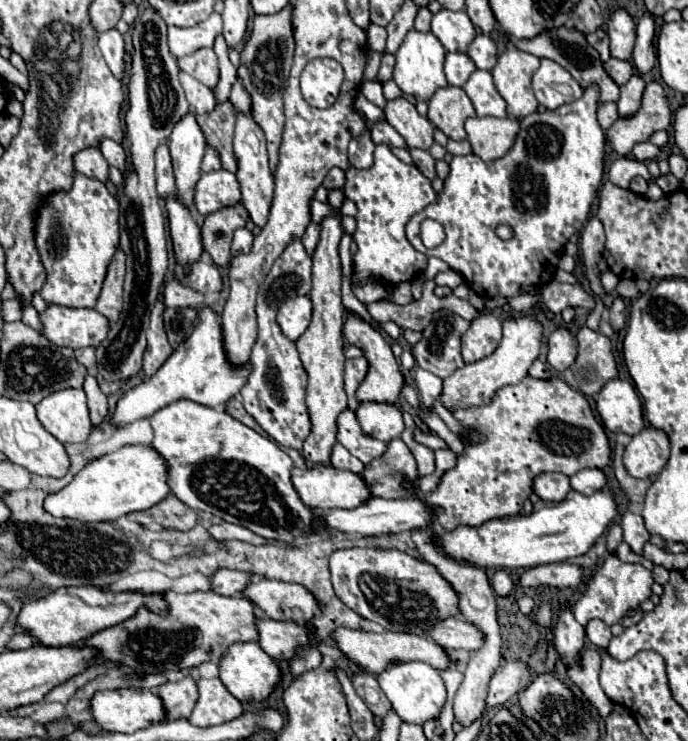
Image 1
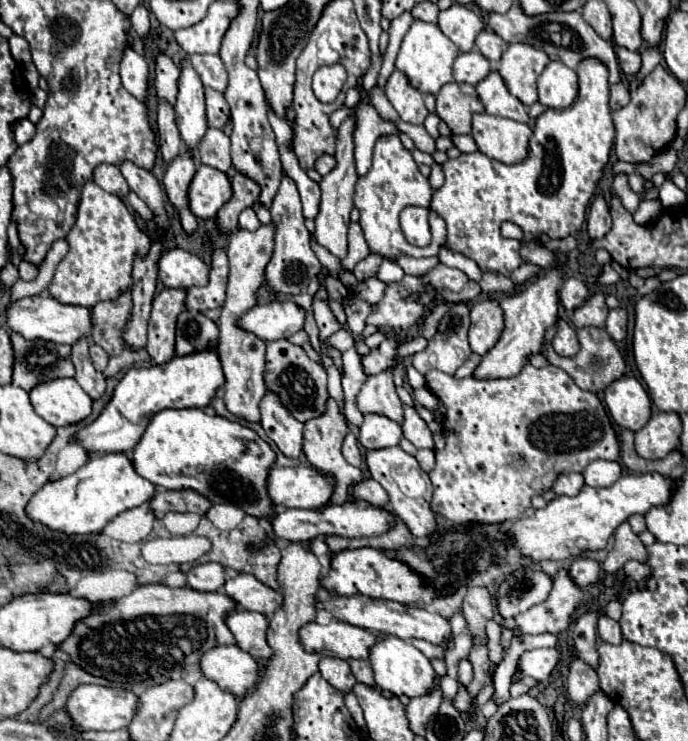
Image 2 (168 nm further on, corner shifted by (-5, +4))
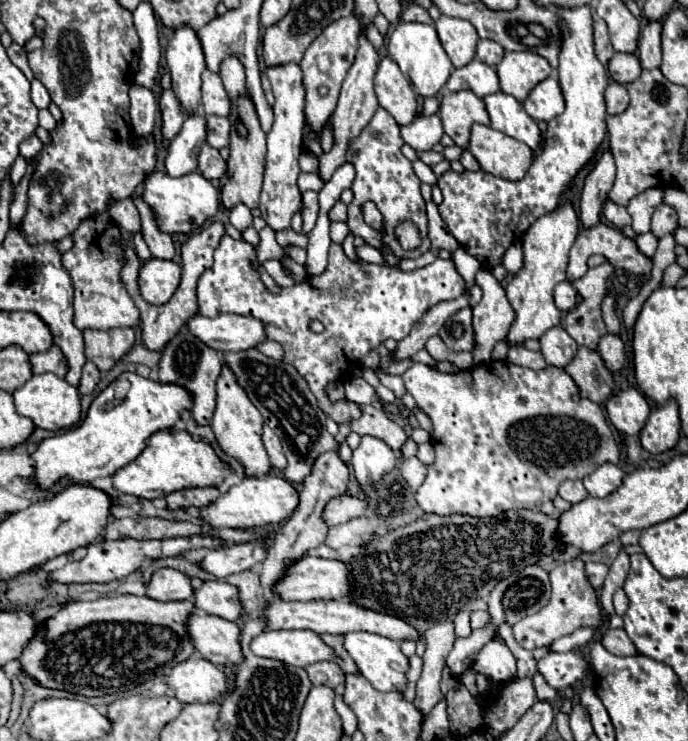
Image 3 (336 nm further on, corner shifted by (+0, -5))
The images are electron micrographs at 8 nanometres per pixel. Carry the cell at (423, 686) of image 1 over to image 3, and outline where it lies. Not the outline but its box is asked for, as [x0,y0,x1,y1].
[345,632,409,692]

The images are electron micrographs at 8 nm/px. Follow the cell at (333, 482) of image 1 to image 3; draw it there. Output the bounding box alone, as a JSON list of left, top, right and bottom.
[201,476,299,528]

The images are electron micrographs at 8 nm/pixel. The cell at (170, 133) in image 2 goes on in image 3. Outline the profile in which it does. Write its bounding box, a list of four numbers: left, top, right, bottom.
[159,90,185,140]

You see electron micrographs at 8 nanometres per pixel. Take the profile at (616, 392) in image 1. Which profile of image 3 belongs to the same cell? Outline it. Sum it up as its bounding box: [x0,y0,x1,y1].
[605,388,651,436]

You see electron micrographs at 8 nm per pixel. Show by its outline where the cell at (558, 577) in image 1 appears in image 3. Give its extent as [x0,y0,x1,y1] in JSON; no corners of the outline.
[585,562,607,590]

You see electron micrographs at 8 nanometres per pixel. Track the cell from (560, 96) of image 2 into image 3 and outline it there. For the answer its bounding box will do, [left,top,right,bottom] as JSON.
[525,76,565,120]

